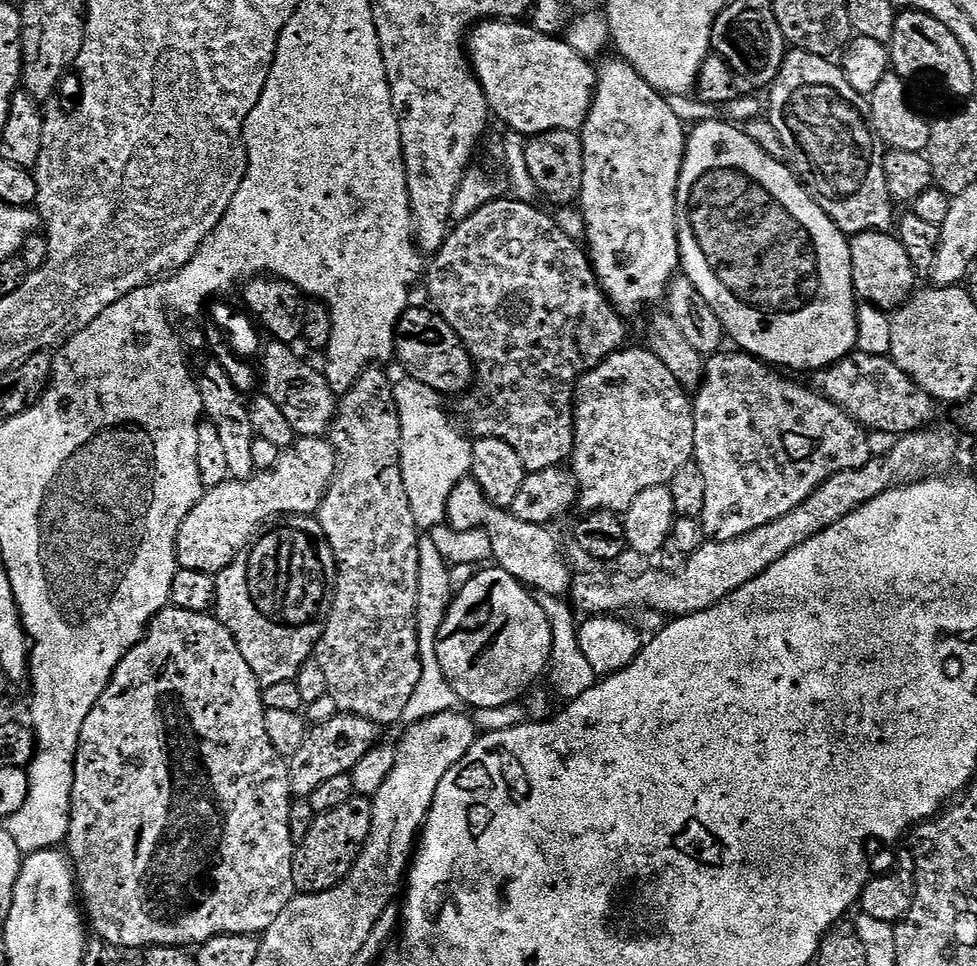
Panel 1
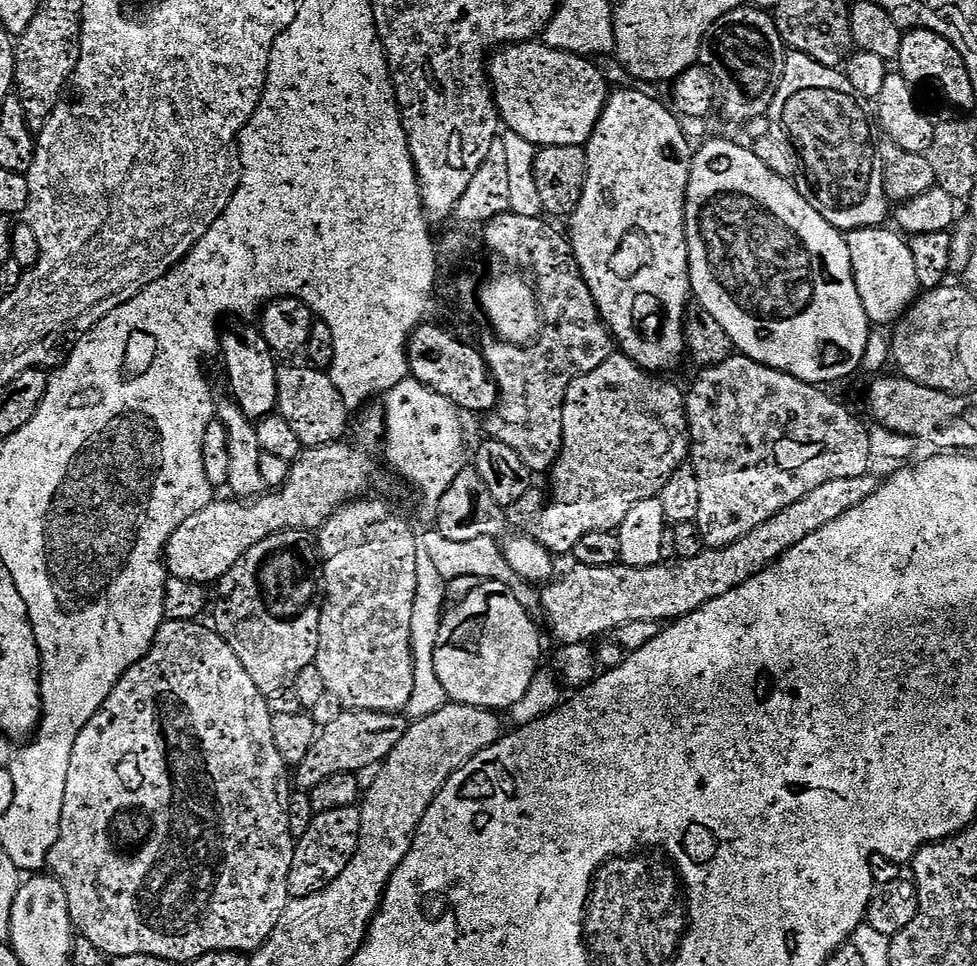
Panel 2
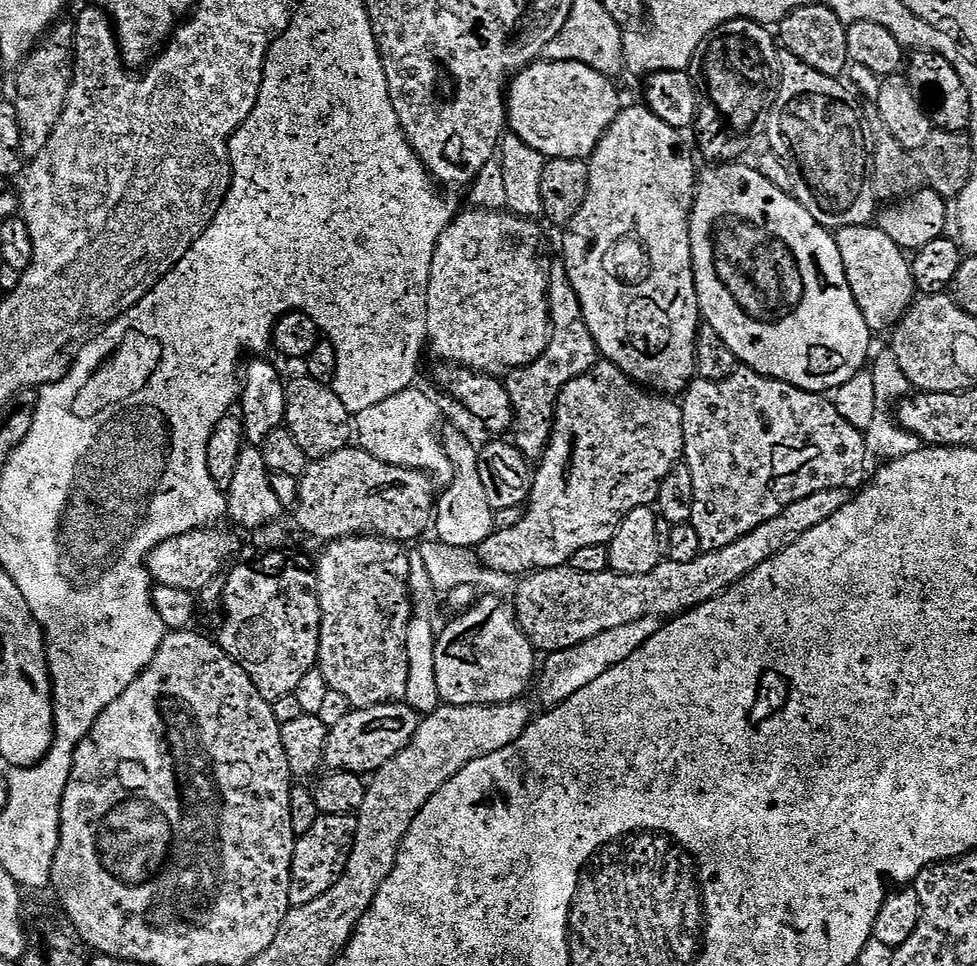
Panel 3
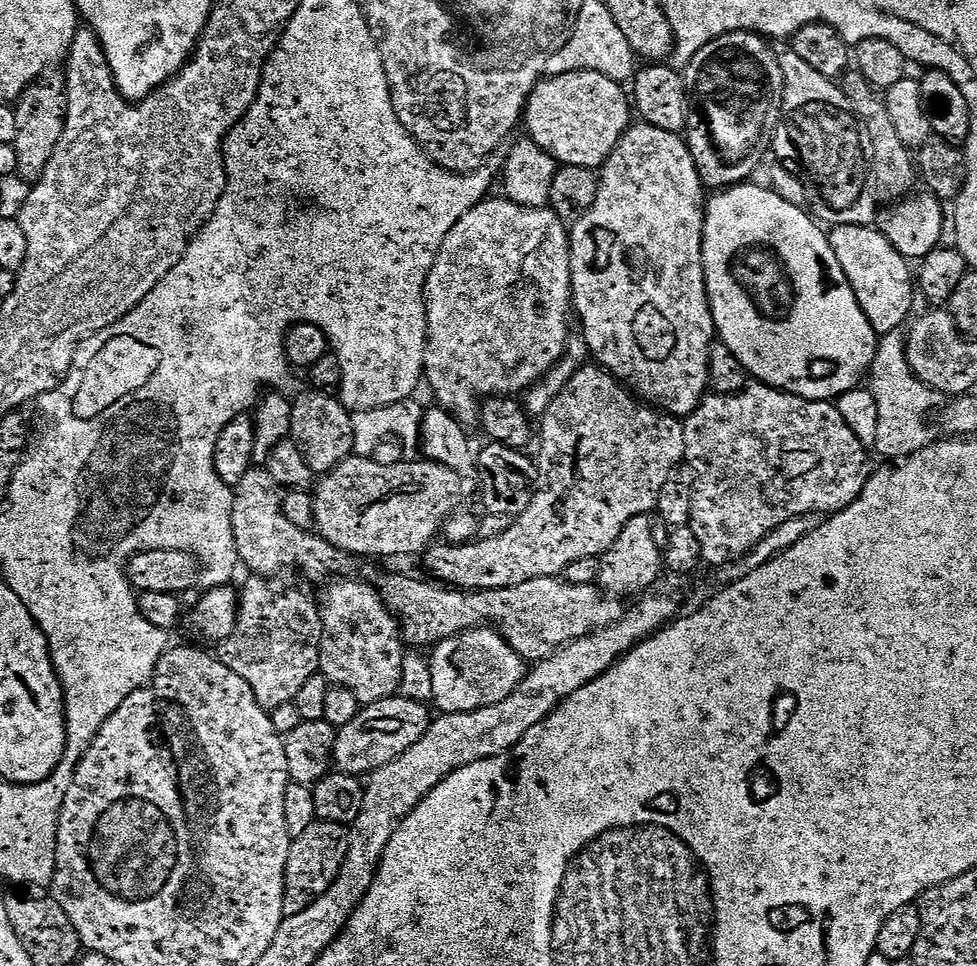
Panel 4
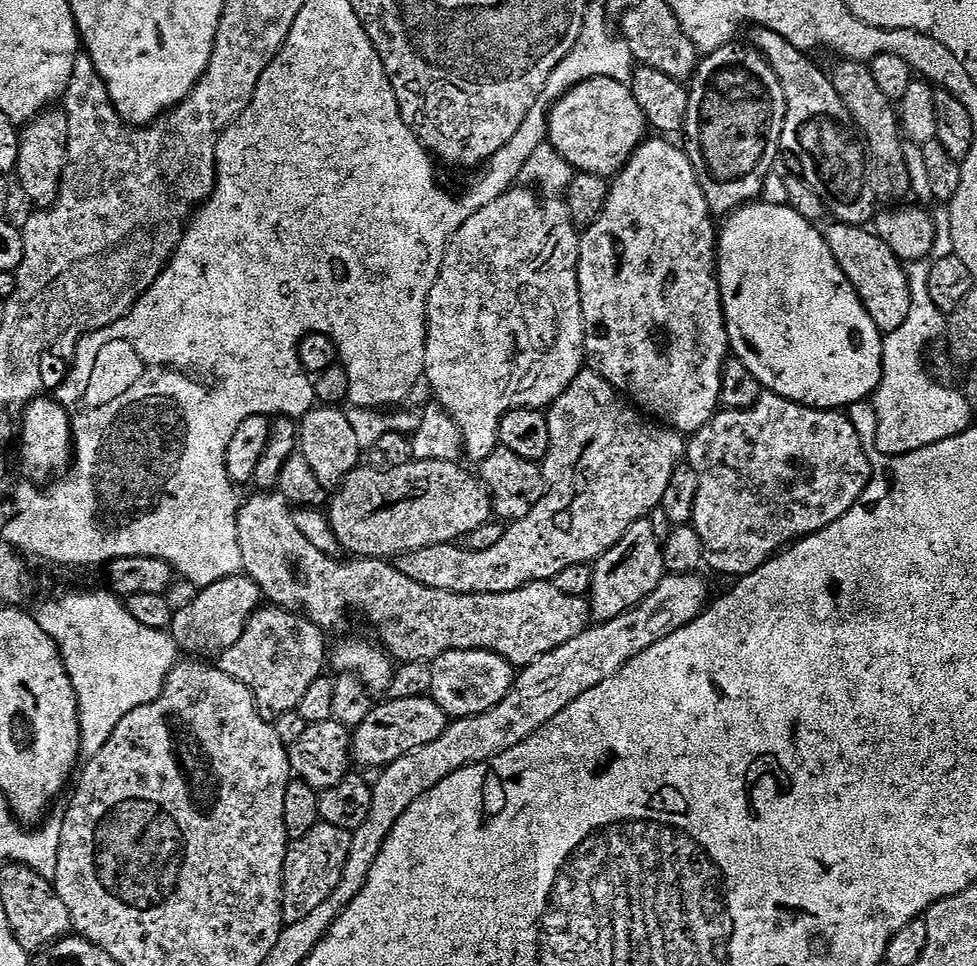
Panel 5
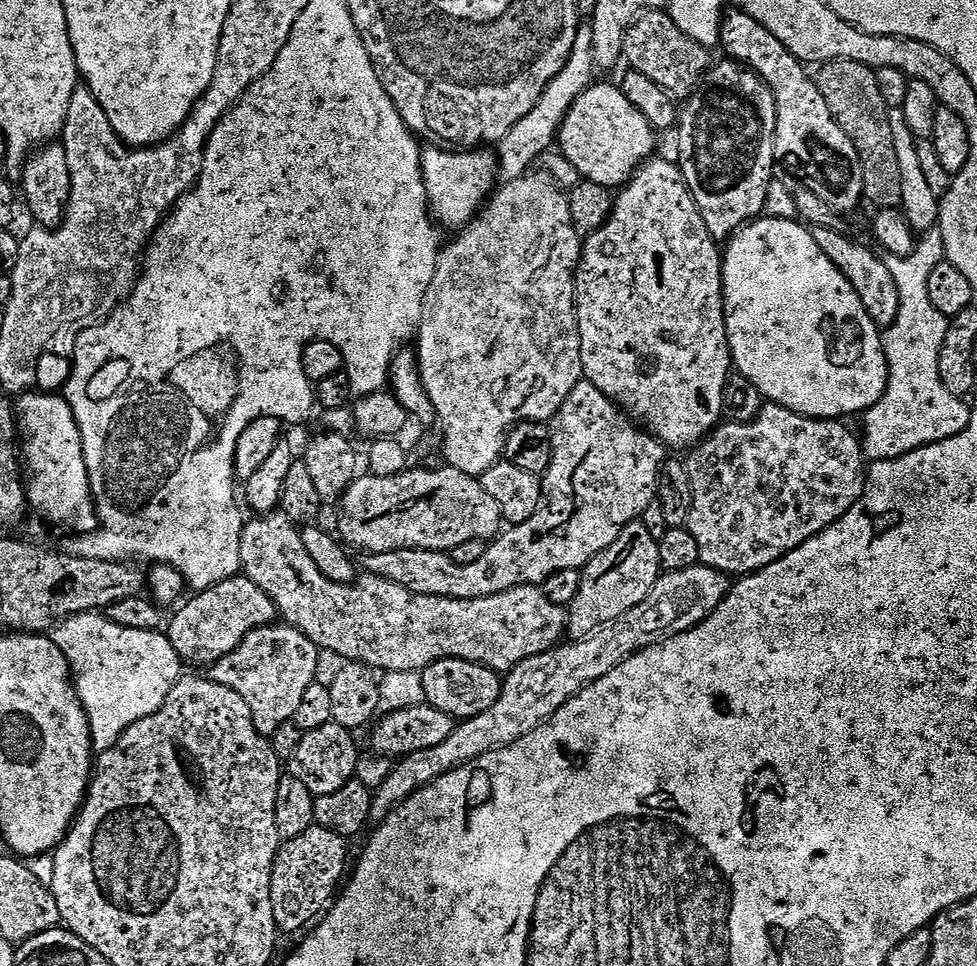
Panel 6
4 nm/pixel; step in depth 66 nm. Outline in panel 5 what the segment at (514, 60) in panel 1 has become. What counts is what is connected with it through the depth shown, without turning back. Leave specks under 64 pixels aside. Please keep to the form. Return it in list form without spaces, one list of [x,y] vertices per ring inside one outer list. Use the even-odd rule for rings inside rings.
[[[596,76],[572,88],[551,105],[548,113],[547,143],[572,164],[576,172],[589,172],[605,178],[615,177],[628,159],[644,143],[650,125],[631,87],[608,76]]]

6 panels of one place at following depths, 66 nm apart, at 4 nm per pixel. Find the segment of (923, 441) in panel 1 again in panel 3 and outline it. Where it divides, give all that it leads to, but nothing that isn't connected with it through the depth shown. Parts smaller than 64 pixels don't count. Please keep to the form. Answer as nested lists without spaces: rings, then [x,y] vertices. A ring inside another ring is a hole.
[[[842,488],[812,494],[719,552],[704,552],[689,564],[665,559],[650,574],[622,576],[611,570],[582,573],[569,566],[539,569],[525,575],[514,592],[516,620],[537,653],[549,654],[578,646],[603,631],[626,626],[643,616],[675,618],[733,588],[742,578],[758,570],[762,562],[774,558],[798,542],[802,534],[838,514],[849,499],[849,493]]]

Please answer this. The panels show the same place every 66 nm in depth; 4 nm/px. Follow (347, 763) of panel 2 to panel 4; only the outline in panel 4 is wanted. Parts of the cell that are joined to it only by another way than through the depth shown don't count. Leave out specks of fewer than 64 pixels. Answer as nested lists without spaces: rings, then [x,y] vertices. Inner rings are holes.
[[[401,694],[363,705],[354,720],[336,733],[336,745],[332,751],[335,767],[351,776],[363,777],[377,772],[386,766],[386,762],[394,762],[394,758],[406,754],[406,750],[426,734],[434,719],[428,709],[427,703],[412,701]]]

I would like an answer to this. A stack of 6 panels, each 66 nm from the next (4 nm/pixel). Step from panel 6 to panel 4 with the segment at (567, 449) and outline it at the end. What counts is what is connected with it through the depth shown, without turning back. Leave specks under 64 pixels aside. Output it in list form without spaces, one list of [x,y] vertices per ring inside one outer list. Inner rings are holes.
[[[599,366],[591,367],[577,367],[565,379],[563,390],[550,402],[542,417],[544,425],[538,428],[538,472],[543,480],[530,506],[498,538],[477,539],[466,544],[433,543],[422,556],[428,567],[427,575],[433,581],[457,590],[487,590],[518,586],[534,578],[559,577],[579,559],[603,556],[618,534],[622,534],[626,522],[635,516],[647,516],[655,509],[666,478],[684,460],[683,423],[641,402],[612,373]]]

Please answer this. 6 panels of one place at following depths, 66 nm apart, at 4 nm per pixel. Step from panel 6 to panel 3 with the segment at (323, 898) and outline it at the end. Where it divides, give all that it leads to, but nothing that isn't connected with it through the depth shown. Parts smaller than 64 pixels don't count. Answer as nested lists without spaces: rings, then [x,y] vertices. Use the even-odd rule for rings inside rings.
[[[317,815],[315,819],[316,821],[305,832],[301,831],[299,833],[296,849],[294,850],[294,858],[292,859],[292,890],[290,896],[297,905],[309,904],[314,898],[318,898],[323,892],[330,890],[330,886],[334,886],[338,875],[338,865],[341,861],[346,861],[350,858],[350,850],[354,846],[354,834],[356,833],[355,815]]]

